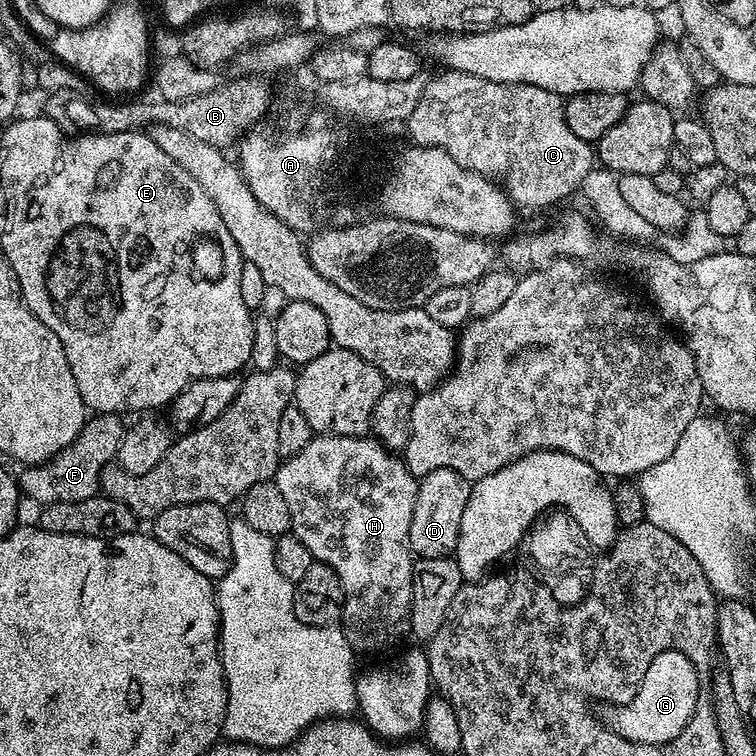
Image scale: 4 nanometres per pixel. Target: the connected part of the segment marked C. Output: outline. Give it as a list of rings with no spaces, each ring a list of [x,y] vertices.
[[[451,70],[441,73],[441,76],[425,83],[422,98],[418,98],[414,112],[406,122],[413,145],[446,150],[454,162],[495,181],[516,206],[548,208],[566,199],[571,192],[581,191],[586,174],[590,174],[594,167],[594,148],[589,141],[578,138],[570,126],[566,126],[565,97],[542,90],[542,86],[490,82],[474,74]]]

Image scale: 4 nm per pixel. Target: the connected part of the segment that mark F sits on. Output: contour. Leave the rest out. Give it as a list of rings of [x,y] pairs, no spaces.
[[[101,412],[85,419],[84,429],[78,434],[70,446],[66,446],[56,456],[51,456],[44,464],[34,464],[23,469],[24,473],[19,473],[18,483],[21,493],[32,500],[37,500],[37,505],[57,504],[58,502],[82,502],[86,498],[97,495],[100,492],[100,475],[107,464],[113,463],[118,454],[118,446],[122,446],[124,437],[125,421],[115,412]]]

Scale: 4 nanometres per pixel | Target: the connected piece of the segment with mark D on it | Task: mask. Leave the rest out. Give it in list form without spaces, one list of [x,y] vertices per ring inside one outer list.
[[[449,468],[430,470],[430,474],[419,477],[416,485],[414,514],[410,518],[410,550],[413,557],[442,558],[452,556],[458,546],[458,534],[462,526],[462,510],[472,493],[472,484]]]

